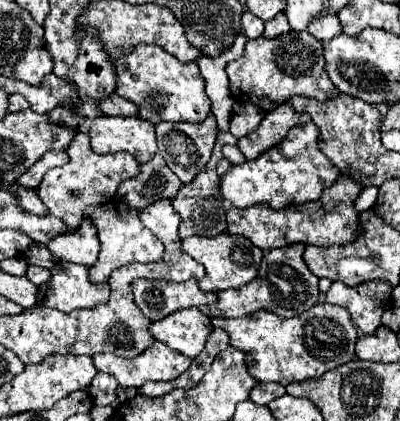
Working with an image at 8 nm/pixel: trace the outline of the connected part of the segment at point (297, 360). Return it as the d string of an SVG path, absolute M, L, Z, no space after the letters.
M318 302L296 318L280 318L274 312L258 310L242 318L210 318L214 328L222 328L230 336L230 346L246 354L246 370L258 382L290 384L306 378L318 378L326 370L338 368L354 358L358 332L350 312L342 306Z

